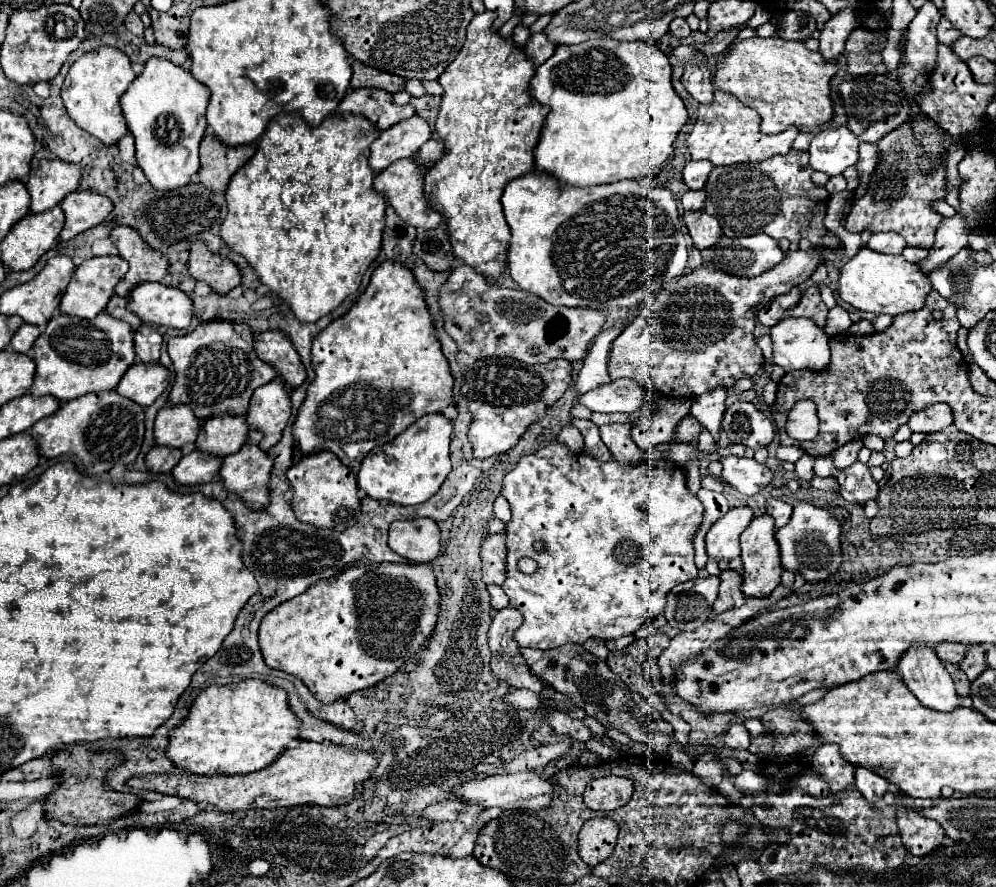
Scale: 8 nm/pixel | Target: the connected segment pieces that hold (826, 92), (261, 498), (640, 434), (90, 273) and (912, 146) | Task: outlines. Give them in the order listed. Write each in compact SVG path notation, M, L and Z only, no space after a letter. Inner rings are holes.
M750 37L744 41L734 41L720 55L714 73L714 87L724 93L734 95L742 105L758 111L760 115L760 131L766 135L780 133L788 125L796 127L816 127L826 123L832 117L832 101L828 81L836 73L834 63L824 63L818 51L806 49L804 41L786 41L780 37Z
M250 431L248 433L248 441L242 445L242 449L234 455L228 455L224 457L222 461L222 467L220 467L220 479L224 483L224 487L230 491L230 493L238 493L238 497L244 501L244 505L252 511L260 511L268 505L268 479L270 479L270 469L272 469L272 459L260 451L258 443L260 443L262 435L258 431Z
M680 397L674 399L674 405L662 403L658 413L640 417L632 423L632 439L642 451L650 451L656 445L670 443L676 437L676 423L684 417L684 413L690 411L690 399Z
M118 255L92 257L92 259L82 261L74 271L68 289L62 295L60 313L66 313L70 317L80 317L80 319L94 319L106 307L108 299L114 293L116 283L126 275L126 271L128 271L128 263Z
M904 121L898 129L882 137L878 143L878 165L876 171L864 191L852 205L852 211L846 219L846 229L852 233L862 233L870 229L872 233L878 231L894 231L906 239L910 247L928 249L932 245L932 237L944 219L932 209L934 201L946 199L946 161L938 165L938 169L930 173L922 173L918 161L922 161L922 145L918 137L914 137L912 121Z

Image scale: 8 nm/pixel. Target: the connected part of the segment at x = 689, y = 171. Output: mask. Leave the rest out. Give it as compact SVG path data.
M688 161L682 171L682 179L688 185L688 189L702 189L710 171L712 171L710 161Z

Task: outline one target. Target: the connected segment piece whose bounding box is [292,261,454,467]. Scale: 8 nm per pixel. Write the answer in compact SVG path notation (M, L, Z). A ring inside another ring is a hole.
M384 261L372 273L370 285L366 293L358 297L356 305L344 317L332 321L322 333L318 333L312 345L312 367L316 379L310 383L308 395L292 425L294 441L304 455L330 451L348 467L360 463L372 449L390 443L422 415L440 413L452 401L454 379L450 375L448 361L442 355L422 289L414 281L412 273L396 261ZM346 391L354 391L350 407L342 403Z

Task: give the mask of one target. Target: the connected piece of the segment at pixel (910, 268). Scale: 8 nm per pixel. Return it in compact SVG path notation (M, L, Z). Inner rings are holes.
M862 247L856 257L842 265L838 277L838 297L856 309L876 315L888 313L896 317L898 313L920 309L930 289L932 285L928 281L928 275L922 273L916 263L908 263L902 255L884 255L868 247Z

